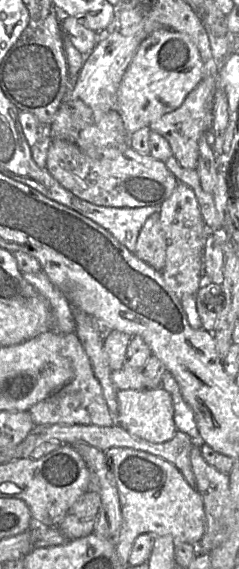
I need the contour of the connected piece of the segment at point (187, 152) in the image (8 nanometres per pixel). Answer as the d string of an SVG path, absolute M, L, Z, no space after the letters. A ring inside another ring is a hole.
M204 77L187 95L184 102L176 110L153 121L149 128L162 135L170 144L172 154L185 169L195 169L198 165L198 143L200 137L211 131L214 116L214 95L218 88L218 78Z

